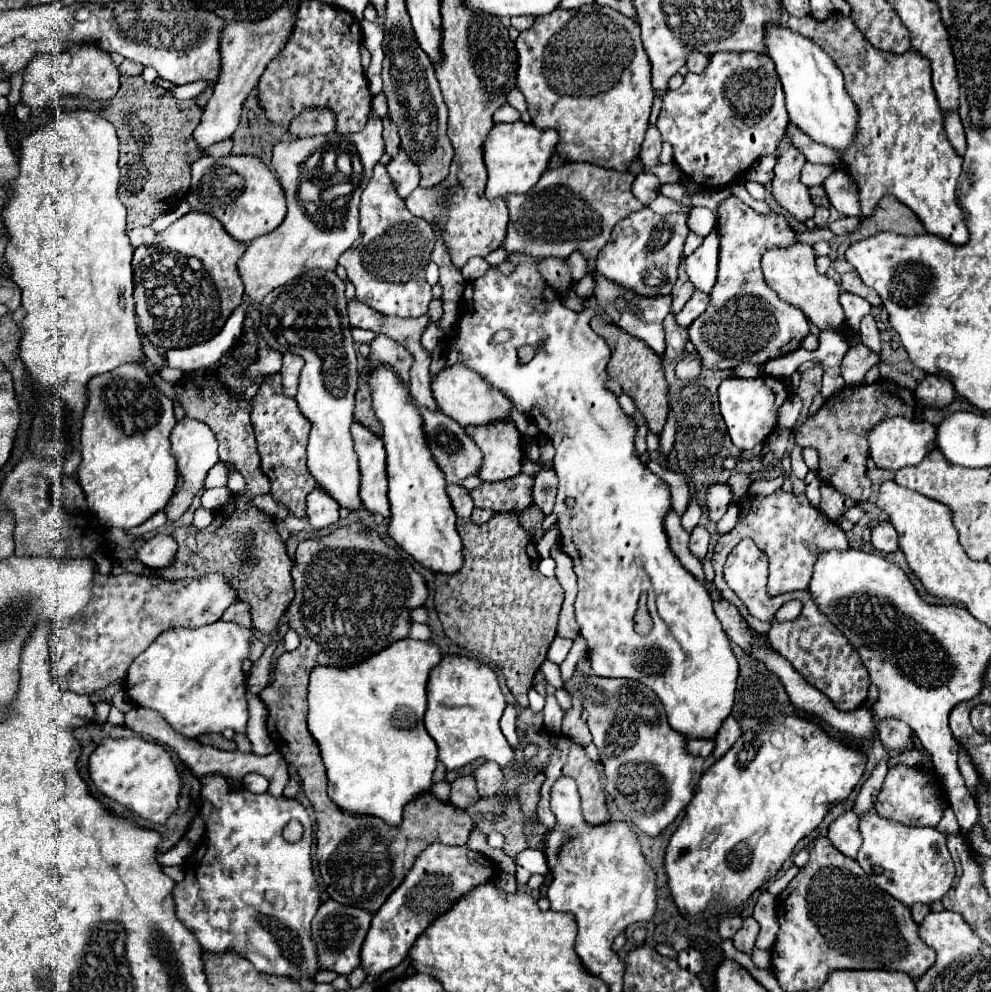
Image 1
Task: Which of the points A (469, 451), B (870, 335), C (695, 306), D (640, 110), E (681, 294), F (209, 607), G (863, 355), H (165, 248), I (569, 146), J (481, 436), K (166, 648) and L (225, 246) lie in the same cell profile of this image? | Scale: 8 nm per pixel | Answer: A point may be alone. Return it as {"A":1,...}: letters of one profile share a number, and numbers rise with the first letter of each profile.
{"A":1,"B":2,"C":3,"D":4,"E":5,"F":6,"G":7,"H":8,"I":4,"J":9,"K":10,"L":8}

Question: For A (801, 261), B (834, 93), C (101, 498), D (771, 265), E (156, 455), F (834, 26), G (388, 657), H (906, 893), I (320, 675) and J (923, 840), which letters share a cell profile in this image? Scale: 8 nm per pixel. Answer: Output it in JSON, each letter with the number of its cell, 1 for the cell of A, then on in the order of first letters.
{"A":1,"B":2,"C":3,"D":1,"E":3,"F":4,"G":5,"H":6,"I":5,"J":6}

